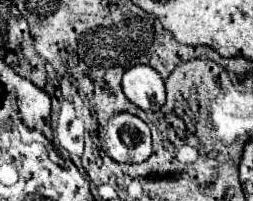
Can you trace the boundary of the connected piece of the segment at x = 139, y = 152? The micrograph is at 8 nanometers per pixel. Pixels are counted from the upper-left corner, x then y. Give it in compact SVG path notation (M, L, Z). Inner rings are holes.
M117 113L105 129L107 155L117 163L143 163L151 155L151 131L131 113Z

